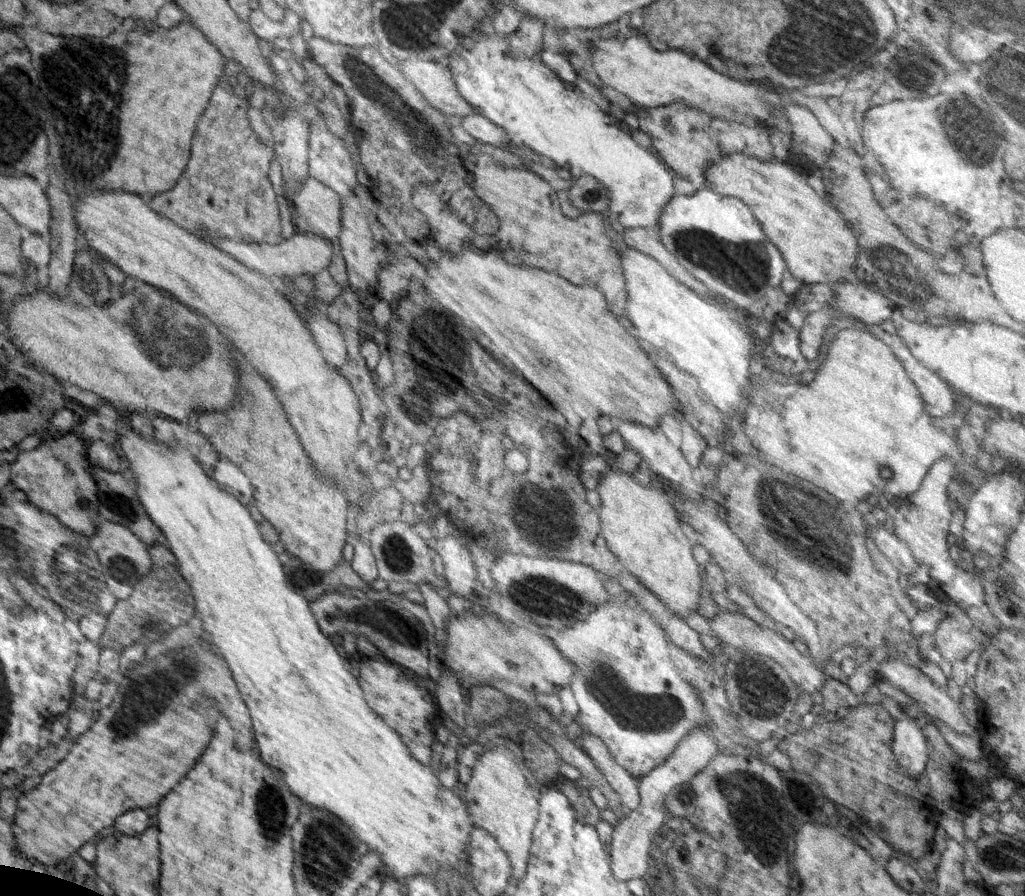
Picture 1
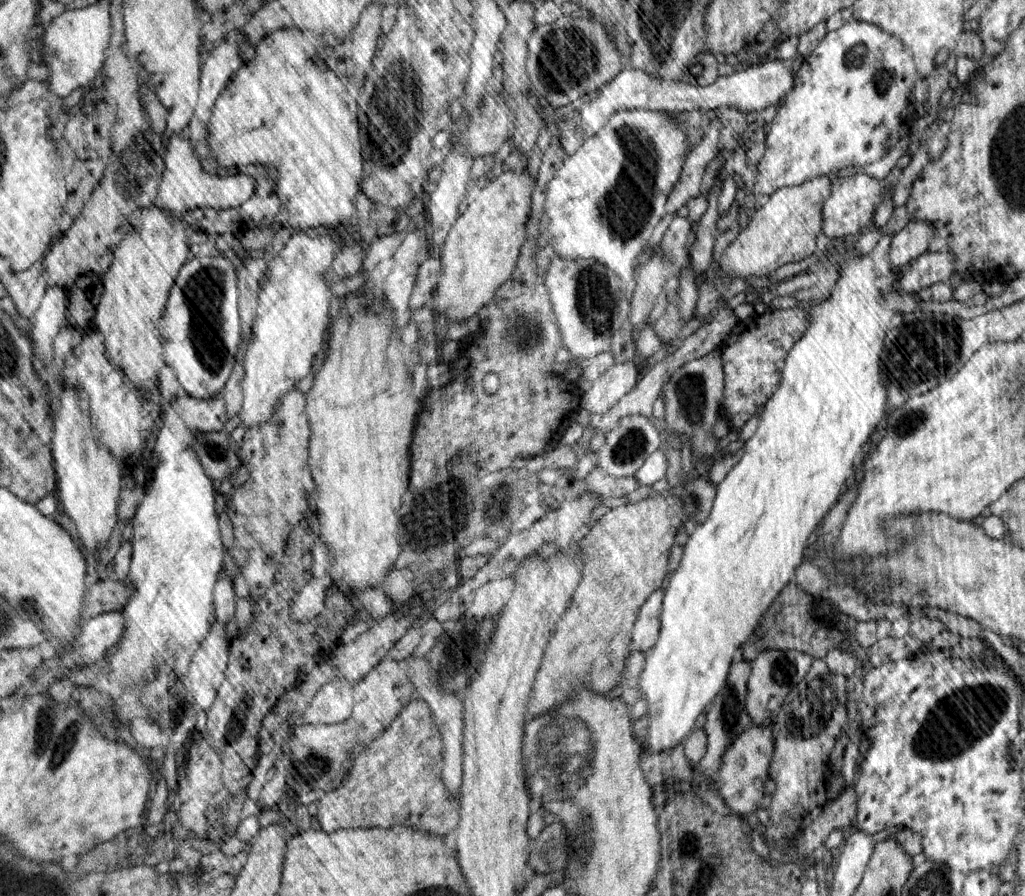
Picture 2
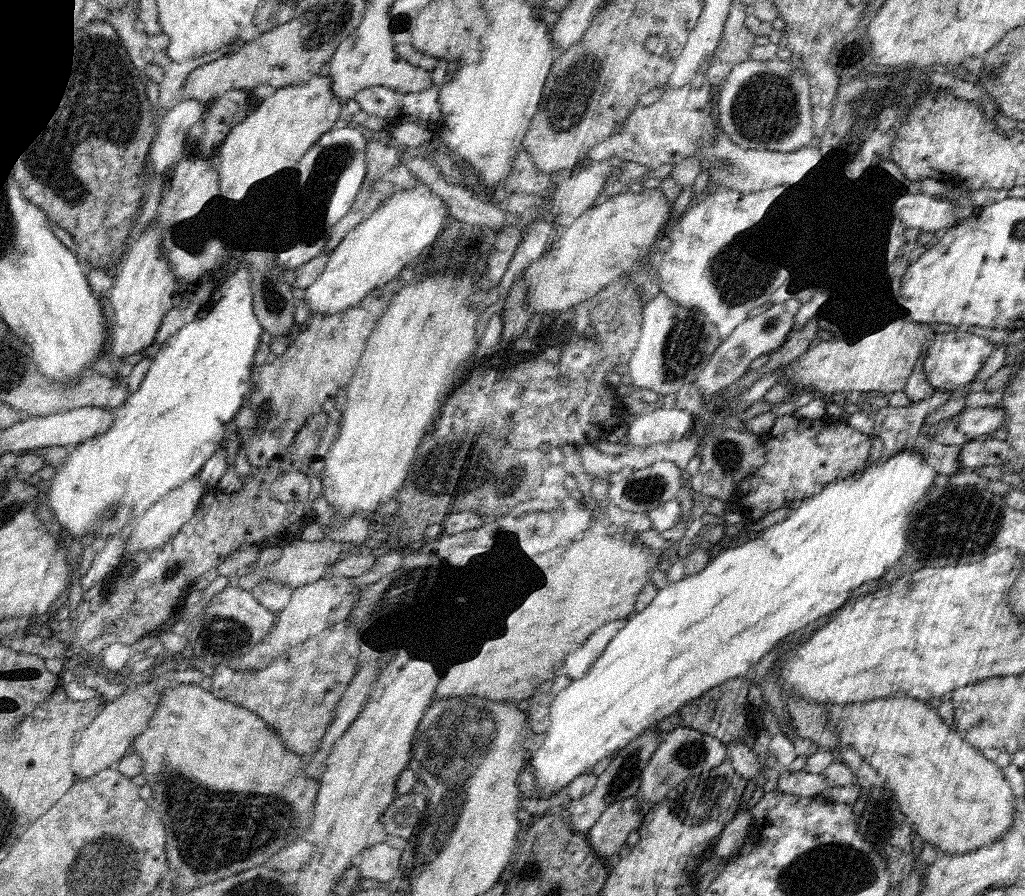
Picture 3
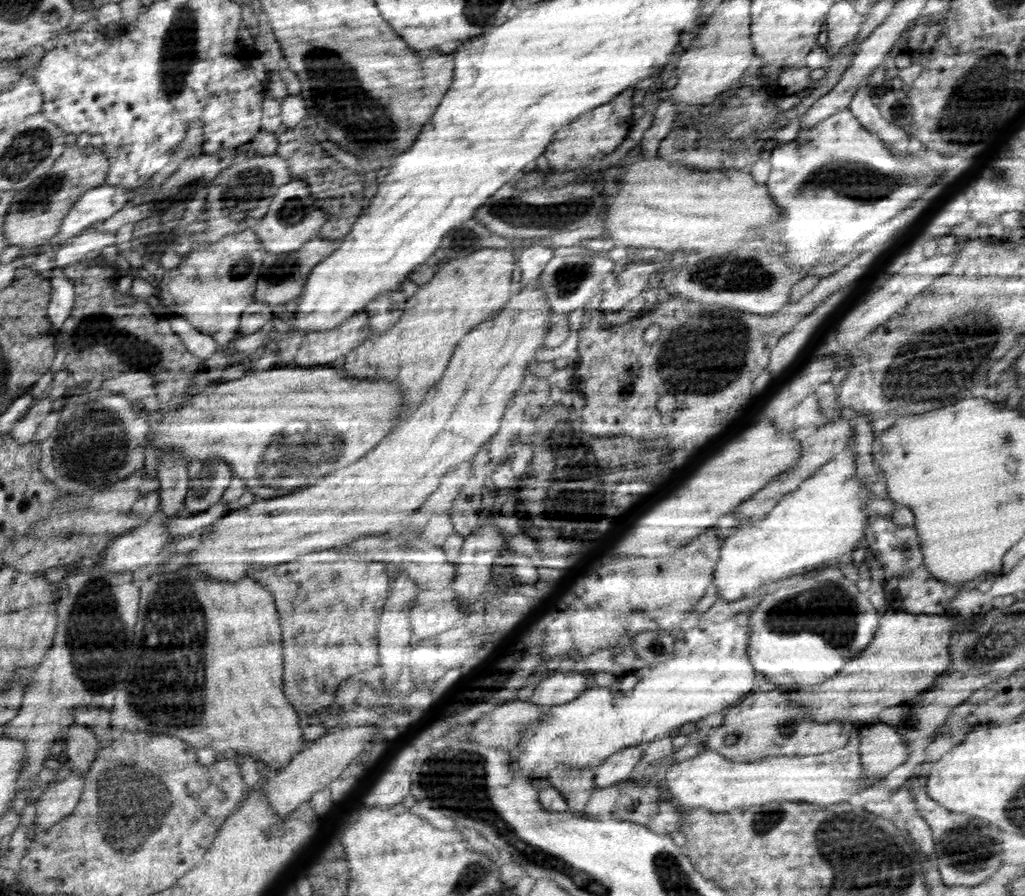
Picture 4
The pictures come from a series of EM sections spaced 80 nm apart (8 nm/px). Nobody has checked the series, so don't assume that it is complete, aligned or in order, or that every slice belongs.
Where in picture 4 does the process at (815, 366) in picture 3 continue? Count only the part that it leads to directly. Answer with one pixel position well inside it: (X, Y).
(723, 49)

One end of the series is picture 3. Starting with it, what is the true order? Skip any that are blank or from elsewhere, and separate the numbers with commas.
3, 2, 1, 4

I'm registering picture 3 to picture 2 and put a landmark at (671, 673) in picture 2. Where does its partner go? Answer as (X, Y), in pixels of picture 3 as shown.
(592, 705)

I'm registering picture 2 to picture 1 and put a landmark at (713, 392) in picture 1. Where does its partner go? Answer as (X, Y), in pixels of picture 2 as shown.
(329, 250)

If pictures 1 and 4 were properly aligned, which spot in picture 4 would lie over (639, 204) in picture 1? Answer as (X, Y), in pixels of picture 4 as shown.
(711, 653)

